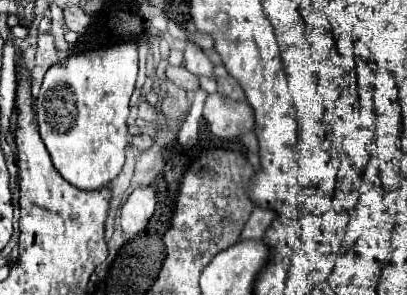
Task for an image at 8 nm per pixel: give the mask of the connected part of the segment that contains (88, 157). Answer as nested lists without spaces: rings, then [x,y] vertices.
[[[136,43],[78,53],[48,69],[36,101],[42,141],[56,171],[74,187],[94,191],[118,177],[128,145],[128,103],[138,73]]]

